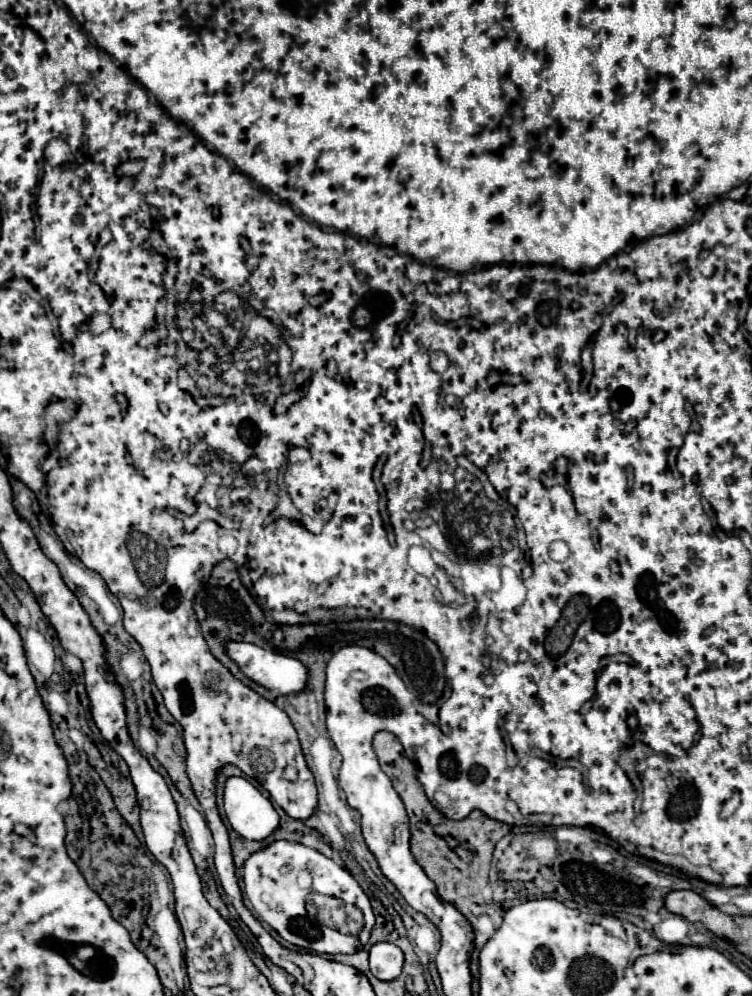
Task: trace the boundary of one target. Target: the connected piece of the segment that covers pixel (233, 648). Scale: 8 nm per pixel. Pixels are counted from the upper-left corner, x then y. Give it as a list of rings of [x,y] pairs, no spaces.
[[[229,642],[227,654],[229,654],[229,658],[233,658],[239,664],[239,668],[245,676],[249,676],[253,682],[257,682],[259,686],[263,686],[267,690],[279,690],[279,694],[287,696],[287,694],[299,694],[307,688],[309,668],[305,664],[301,664],[297,658],[283,656],[275,650],[265,650],[255,644],[249,644],[249,642]]]

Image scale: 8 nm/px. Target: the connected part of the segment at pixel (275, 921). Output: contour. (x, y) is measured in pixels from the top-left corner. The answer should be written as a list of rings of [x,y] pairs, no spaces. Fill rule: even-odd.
[[[287,840],[273,842],[265,850],[259,850],[253,856],[249,856],[249,860],[245,862],[243,882],[245,882],[247,898],[253,904],[257,916],[265,924],[269,924],[289,944],[313,950],[317,954],[355,954],[369,940],[369,932],[375,924],[375,916],[367,894],[361,890],[357,880],[345,868],[337,866],[331,858],[323,856],[313,848],[307,848],[297,842],[287,842]],[[311,892],[335,896],[335,898],[341,898],[343,902],[353,902],[355,906],[359,906],[365,914],[365,930],[361,932],[361,936],[341,934],[341,944],[331,944],[331,938],[335,936],[335,932],[333,934],[323,932],[325,928],[307,920],[305,900]]]

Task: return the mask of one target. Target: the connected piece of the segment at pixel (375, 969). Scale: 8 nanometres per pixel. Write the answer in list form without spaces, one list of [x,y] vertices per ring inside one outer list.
[[[379,942],[369,952],[371,972],[379,980],[395,980],[401,974],[403,962],[405,962],[405,956],[401,948],[397,948],[391,942]]]

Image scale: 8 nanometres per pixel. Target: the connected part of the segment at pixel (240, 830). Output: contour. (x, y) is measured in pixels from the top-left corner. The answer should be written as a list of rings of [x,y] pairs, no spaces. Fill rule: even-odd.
[[[229,778],[223,800],[229,824],[243,838],[265,840],[279,828],[279,814],[269,798],[245,778]]]

